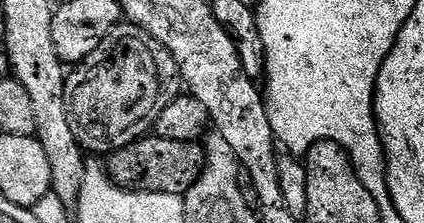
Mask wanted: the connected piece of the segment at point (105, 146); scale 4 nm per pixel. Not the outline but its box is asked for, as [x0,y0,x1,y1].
[63,22,181,154]

